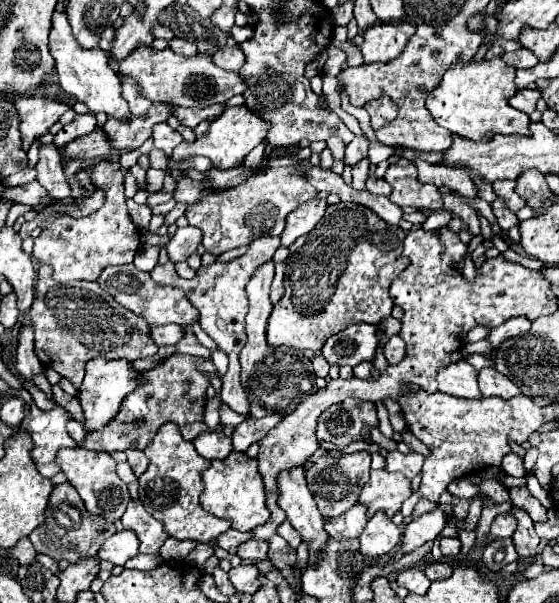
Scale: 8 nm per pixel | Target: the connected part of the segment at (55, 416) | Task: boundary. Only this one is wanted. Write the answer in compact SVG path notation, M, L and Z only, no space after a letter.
M35 403L29 404L29 415L24 418L22 424L31 430L33 436L33 450L31 450L31 458L37 464L37 470L45 476L51 478L59 472L59 466L55 462L57 450L65 448L65 446L77 446L77 442L69 436L67 432L67 420L71 418L71 414L61 408L55 406L49 412L35 412Z

